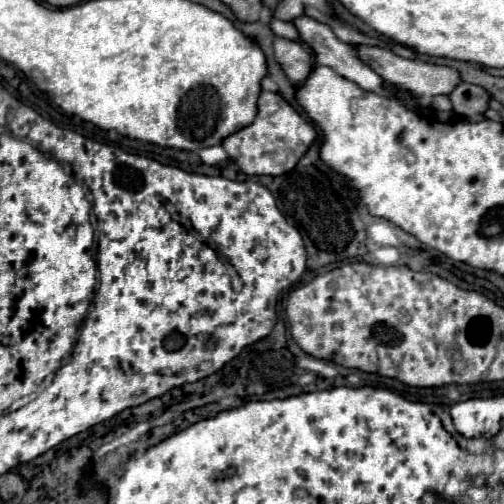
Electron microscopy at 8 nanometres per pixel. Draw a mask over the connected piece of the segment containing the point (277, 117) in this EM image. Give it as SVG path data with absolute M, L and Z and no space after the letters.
M263 91L255 121L223 141L223 149L247 175L283 175L291 171L317 139L317 131L279 93Z

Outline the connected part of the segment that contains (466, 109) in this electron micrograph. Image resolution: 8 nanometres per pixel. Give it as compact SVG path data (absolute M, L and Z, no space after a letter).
M461 83L455 87L455 91L449 95L451 103L453 103L453 111L459 117L471 117L477 113L485 113L489 109L489 93L479 87L479 85L471 85L471 83Z

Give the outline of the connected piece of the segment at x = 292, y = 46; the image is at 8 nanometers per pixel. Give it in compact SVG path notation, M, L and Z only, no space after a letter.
M275 39L275 57L283 65L285 75L293 83L303 83L309 73L313 71L313 59L311 55L303 49L301 43L287 41L287 39Z

